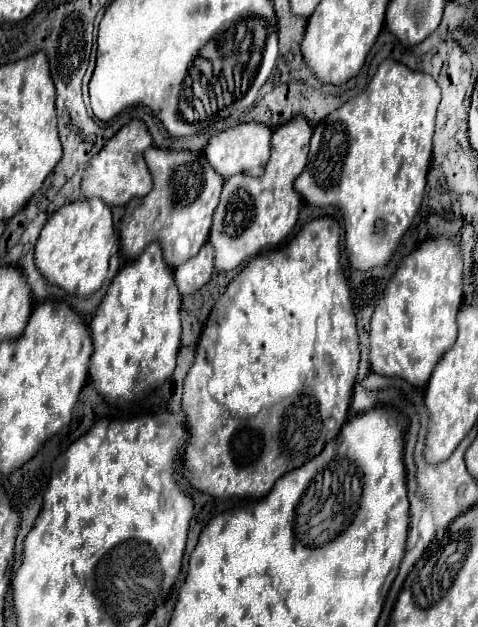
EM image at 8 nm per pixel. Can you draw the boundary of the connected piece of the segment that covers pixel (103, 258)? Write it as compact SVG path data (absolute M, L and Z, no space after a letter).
M77 200L49 216L35 244L35 266L43 278L69 294L89 298L107 278L111 250L117 244L111 208L103 200Z

